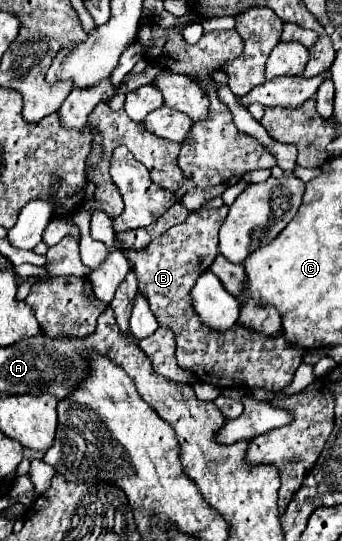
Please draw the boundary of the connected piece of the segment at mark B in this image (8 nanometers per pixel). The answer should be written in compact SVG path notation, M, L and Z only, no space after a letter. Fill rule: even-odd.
M228 205L194 211L184 223L170 227L140 251L124 249L122 241L116 237L114 249L126 255L132 271L138 277L138 287L148 297L150 309L156 315L160 327L174 331L178 345L176 359L180 367L186 367L200 381L210 383L218 389L266 389L276 393L290 385L294 371L302 363L304 351L286 343L282 335L266 337L246 329L230 329L224 333L210 331L210 327L202 325L188 299L188 289L194 285L194 279L198 279L198 275L210 267L218 253L218 229L226 217L226 211Z

